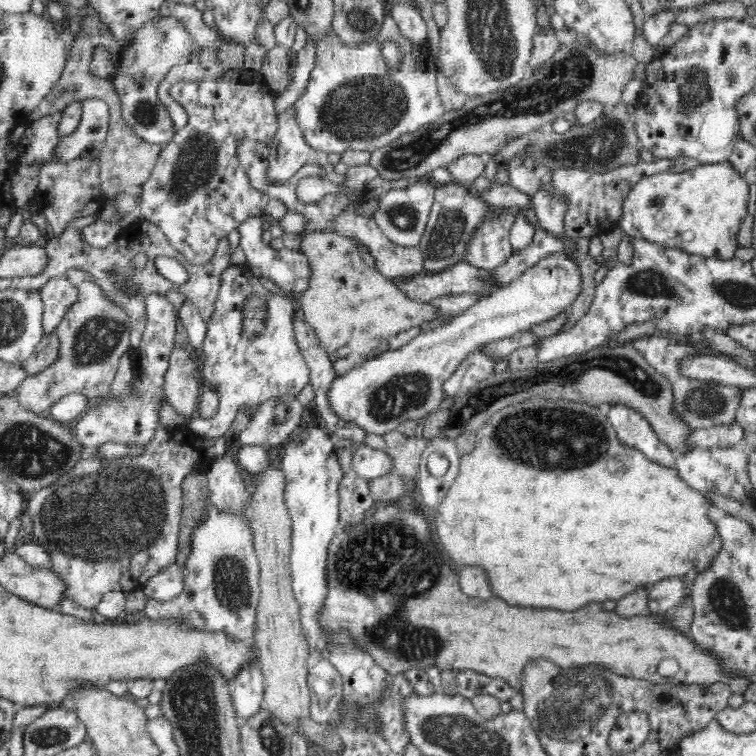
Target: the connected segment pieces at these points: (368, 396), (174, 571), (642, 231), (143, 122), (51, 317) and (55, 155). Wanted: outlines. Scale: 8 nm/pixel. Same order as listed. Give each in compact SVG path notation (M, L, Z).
M561 254L548 256L546 260L540 260L536 266L526 270L522 276L504 284L503 288L494 292L489 298L477 300L462 315L456 316L450 325L438 328L429 334L418 333L398 350L388 350L378 356L372 356L362 367L352 370L349 374L340 375L330 390L332 407L344 419L354 421L364 431L378 435L395 429L404 420L421 421L428 413L439 409L440 402L446 398L444 390L446 382L457 374L468 356L528 331L533 326L544 324L548 320L556 320L558 316L567 314L574 307L580 294L582 294L582 272L578 263Z
M174 562L146 580L142 590L148 597L171 599L174 595L182 592L182 588L184 588L182 569Z
M730 161L718 164L698 165L682 173L661 172L642 178L628 194L624 202L624 216L620 220L621 230L638 239L656 245L678 249L688 254L708 258L732 260L738 250L738 232L745 221L749 204L749 184L732 168Z
M161 15L142 30L138 30L134 38L126 44L126 48L121 50L122 62L114 70L116 74L112 78L112 84L120 99L122 117L126 120L126 125L143 141L163 145L168 144L175 135L176 130L163 106L159 104L155 90L170 66L182 62L182 58L186 58L186 53L189 53L194 45L191 34L177 18Z
M66 274L44 284L40 294L46 304L45 332L52 332L60 324L67 310L78 300L77 290Z
M87 98L81 102L81 117L76 130L58 135L47 157L31 162L31 166L42 168L52 163L68 165L80 159L94 146L102 144L110 130L110 108L100 98Z

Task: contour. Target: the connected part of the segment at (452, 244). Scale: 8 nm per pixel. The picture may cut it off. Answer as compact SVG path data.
M456 182L436 185L430 220L418 246L421 255L426 258L428 272L440 271L462 261L473 231L482 218L488 215L490 215L488 206L471 187Z

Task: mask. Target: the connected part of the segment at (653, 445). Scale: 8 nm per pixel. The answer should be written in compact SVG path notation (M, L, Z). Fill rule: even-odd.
M615 402L608 407L607 417L625 444L654 462L675 466L671 456L672 449L657 436L650 421L638 409L626 403Z

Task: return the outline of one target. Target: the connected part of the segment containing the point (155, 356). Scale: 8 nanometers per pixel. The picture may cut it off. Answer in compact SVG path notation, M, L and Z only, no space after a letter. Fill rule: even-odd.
M148 296L145 298L147 305L148 319L145 332L138 347L133 348L133 367L132 378L128 384L128 390L125 393L108 393L86 407L84 414L82 413L77 419L71 422L69 430L71 437L79 442L80 446L84 448L93 449L105 442L147 442L154 438L158 428L173 428L172 426L164 426L162 421L162 410L166 406L166 376L171 364L170 357L172 357L175 350L176 330L178 330L177 310L166 302L165 296Z

